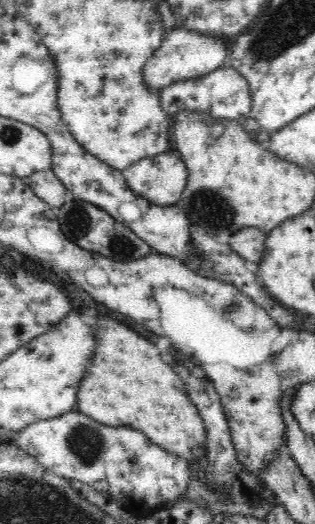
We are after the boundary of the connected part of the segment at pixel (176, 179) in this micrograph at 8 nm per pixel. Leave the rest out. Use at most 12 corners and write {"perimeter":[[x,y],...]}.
{"perimeter":[[175,151],[122,171],[129,188],[176,206],[189,171]]}

